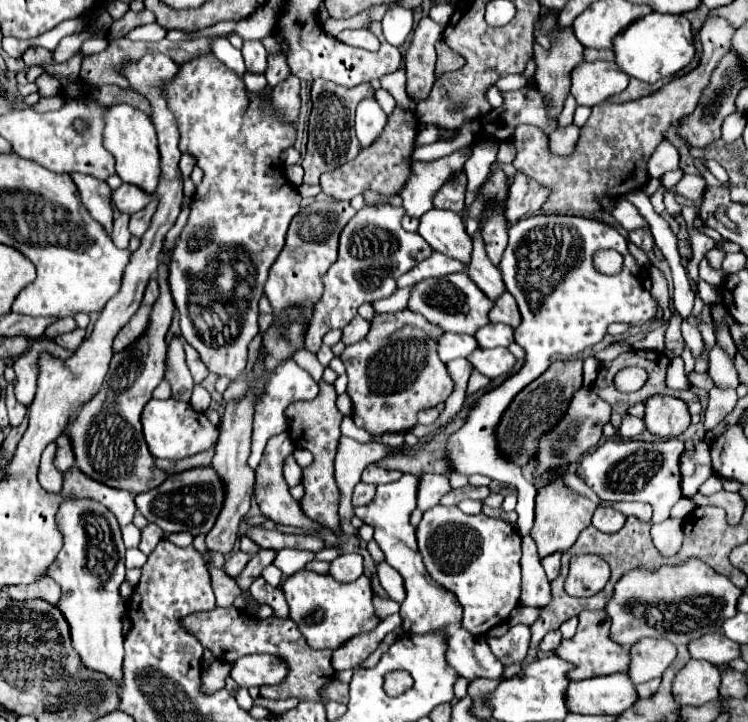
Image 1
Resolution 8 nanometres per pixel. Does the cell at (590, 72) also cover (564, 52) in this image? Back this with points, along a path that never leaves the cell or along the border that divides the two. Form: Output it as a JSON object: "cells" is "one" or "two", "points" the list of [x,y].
{"cells":"two","points":[[570,94],[570,88],[572,85],[571,73],[573,72],[573,69],[577,68],[577,65],[580,65],[584,62]]}

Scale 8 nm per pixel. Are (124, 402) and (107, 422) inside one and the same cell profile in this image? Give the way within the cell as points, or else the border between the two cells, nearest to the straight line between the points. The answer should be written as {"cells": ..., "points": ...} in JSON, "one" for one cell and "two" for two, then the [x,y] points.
{"cells":"one","points":[[114,412]]}

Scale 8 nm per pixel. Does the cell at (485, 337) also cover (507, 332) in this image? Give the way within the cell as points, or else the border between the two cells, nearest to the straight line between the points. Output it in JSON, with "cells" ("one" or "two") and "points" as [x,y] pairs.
{"cells":"one","points":[[495,334]]}

